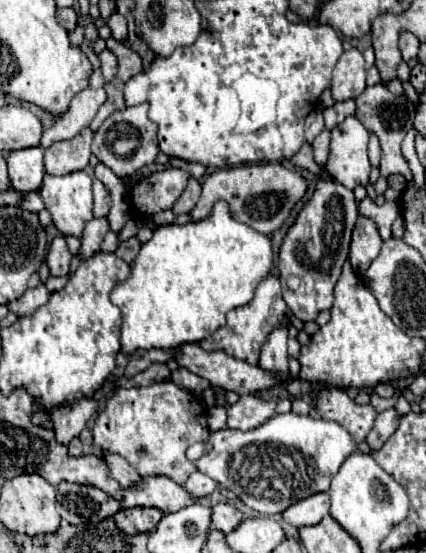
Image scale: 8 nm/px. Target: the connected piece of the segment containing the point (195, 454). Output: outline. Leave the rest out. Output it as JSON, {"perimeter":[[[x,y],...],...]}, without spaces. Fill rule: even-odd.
{"perimeter":[[[277,413],[255,429],[209,431],[209,439],[193,443],[187,459],[197,471],[209,475],[219,487],[233,491],[245,505],[259,513],[283,513],[291,503],[327,491],[343,459],[357,451],[357,441],[337,423]],[[205,447],[211,447],[209,451]]]}

